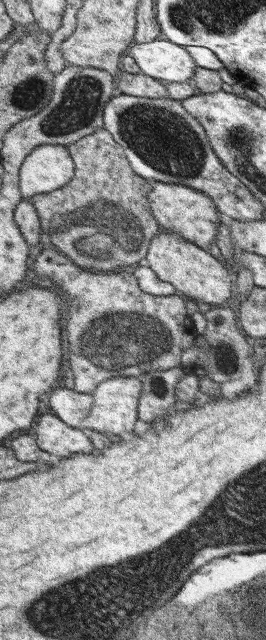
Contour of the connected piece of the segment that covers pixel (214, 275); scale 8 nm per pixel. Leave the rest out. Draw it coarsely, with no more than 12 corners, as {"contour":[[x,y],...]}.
{"contour":[[160,230],[147,264],[192,301],[224,305],[231,277],[205,249]]}

